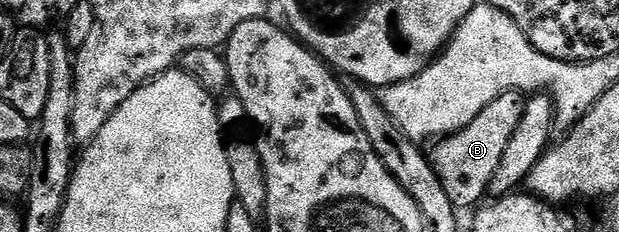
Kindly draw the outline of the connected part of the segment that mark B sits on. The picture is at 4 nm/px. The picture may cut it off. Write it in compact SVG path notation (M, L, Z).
M520 92L498 96L486 104L486 108L482 108L482 112L478 112L470 124L459 127L456 133L439 139L433 145L436 147L430 150L430 161L453 206L475 207L485 201L490 180L502 161L502 154L506 152L510 138L514 136L514 130L518 128L518 120L522 120L525 101L525 95Z

